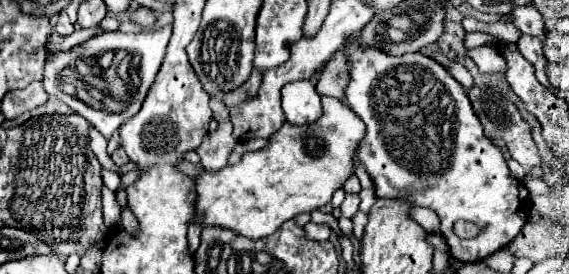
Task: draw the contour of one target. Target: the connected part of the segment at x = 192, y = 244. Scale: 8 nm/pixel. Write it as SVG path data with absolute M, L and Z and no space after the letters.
M191 224L191 226L189 226L189 232L187 232L187 240L189 240L189 252L191 252L191 256L193 256L193 252L199 248L199 234L201 234L199 224Z

